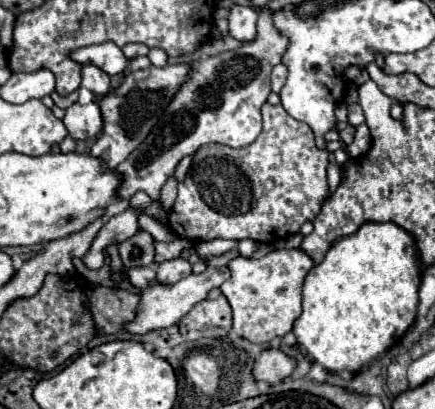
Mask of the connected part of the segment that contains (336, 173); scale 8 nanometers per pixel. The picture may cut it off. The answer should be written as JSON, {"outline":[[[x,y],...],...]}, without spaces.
{"outline":[[[332,160],[330,166],[328,166],[328,186],[330,186],[330,192],[334,192],[340,184],[340,166]]]}

